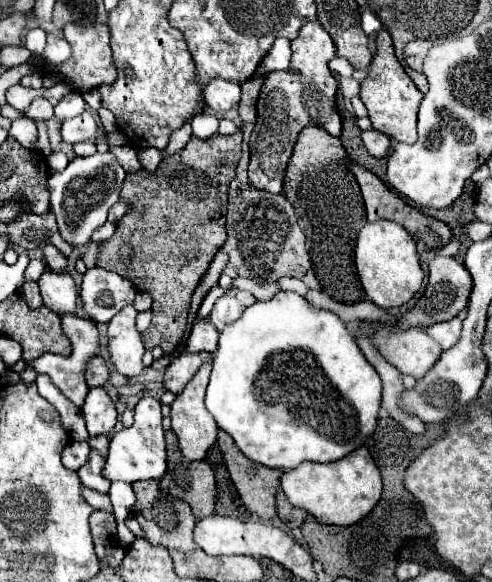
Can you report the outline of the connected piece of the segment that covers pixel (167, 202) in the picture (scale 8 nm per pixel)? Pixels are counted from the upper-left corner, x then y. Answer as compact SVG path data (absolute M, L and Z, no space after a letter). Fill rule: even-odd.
M238 129L234 135L216 135L214 139L190 139L190 143L178 151L172 157L166 157L156 173L150 173L146 169L140 169L136 173L128 173L122 195L130 205L130 211L116 223L116 233L110 241L98 245L98 257L96 265L122 275L124 279L132 281L138 291L144 291L152 297L152 325L148 331L142 333L144 347L154 349L162 347L164 353L172 353L176 345L180 343L184 329L186 329L186 317L190 307L190 297L194 293L194 287L206 273L206 267L210 265L210 259L214 253L222 247L226 241L226 207L228 207L228 183L236 175L236 165L242 157L242 131ZM130 243L134 247L134 257L122 259L118 255L120 245Z

